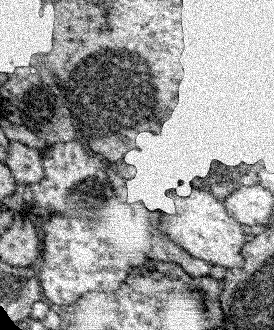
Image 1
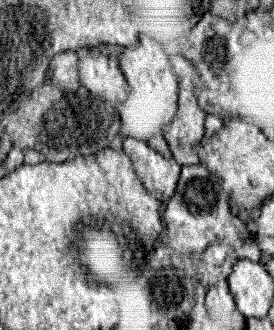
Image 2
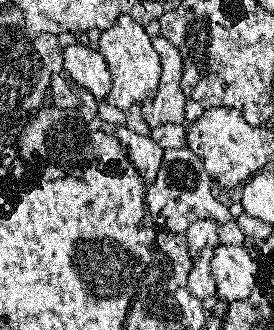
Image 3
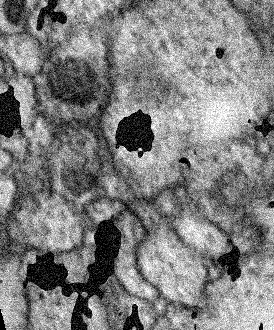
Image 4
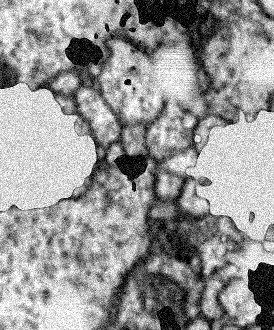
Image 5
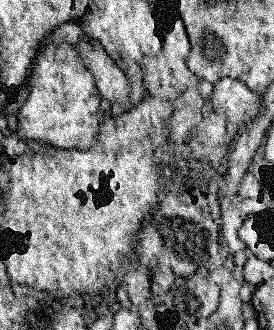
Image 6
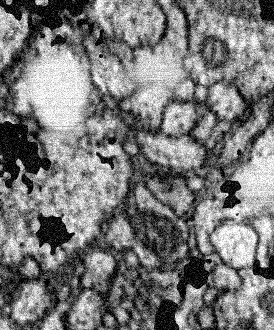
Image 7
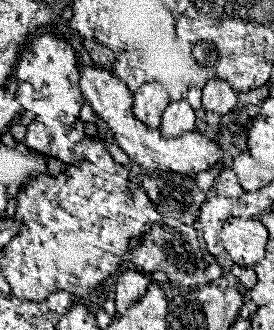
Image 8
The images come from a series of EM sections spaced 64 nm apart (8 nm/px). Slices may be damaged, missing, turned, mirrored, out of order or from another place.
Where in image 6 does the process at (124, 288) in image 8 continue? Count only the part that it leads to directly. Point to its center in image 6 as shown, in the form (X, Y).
(138, 288)

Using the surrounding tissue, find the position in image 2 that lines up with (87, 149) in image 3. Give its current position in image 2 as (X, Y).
(87, 134)

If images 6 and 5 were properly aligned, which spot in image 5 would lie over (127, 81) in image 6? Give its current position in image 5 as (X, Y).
(124, 134)

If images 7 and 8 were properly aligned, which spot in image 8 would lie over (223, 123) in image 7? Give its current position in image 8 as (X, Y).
(219, 123)

